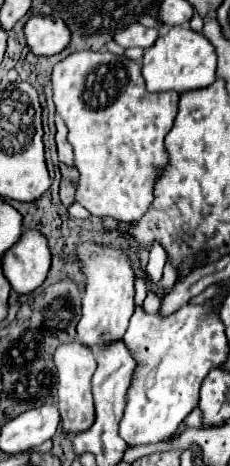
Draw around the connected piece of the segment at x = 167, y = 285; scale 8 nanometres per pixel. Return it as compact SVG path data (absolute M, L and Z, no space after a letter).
M166 263L163 269L163 276L158 283L158 288L161 290L171 290L173 284L177 280L178 274L170 263Z

